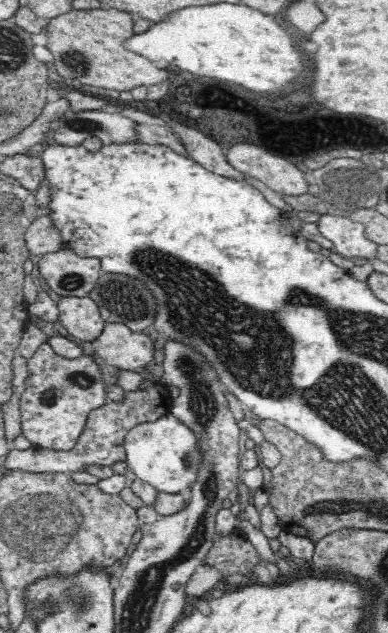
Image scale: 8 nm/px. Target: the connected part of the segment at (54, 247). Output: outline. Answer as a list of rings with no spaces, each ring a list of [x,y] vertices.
[[[49,216],[36,218],[25,233],[25,242],[31,254],[44,255],[62,249],[62,236]]]

